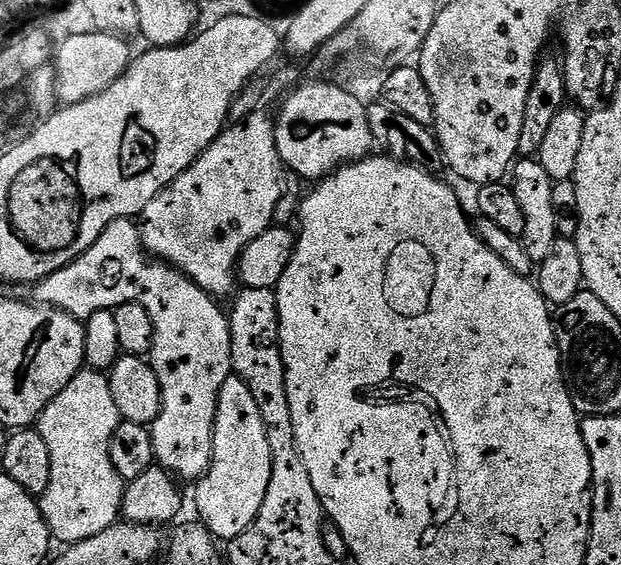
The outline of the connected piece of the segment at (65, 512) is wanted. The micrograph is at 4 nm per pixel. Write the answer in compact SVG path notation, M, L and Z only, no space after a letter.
M88 367L80 369L75 379L47 403L37 418L35 428L43 435L43 443L47 443L47 451L51 454L51 483L47 483L47 491L39 498L39 504L54 542L62 541L62 546L68 547L118 524L127 482L115 471L115 463L111 463L111 435L115 435L115 427L119 427L121 421L108 376L102 370Z

